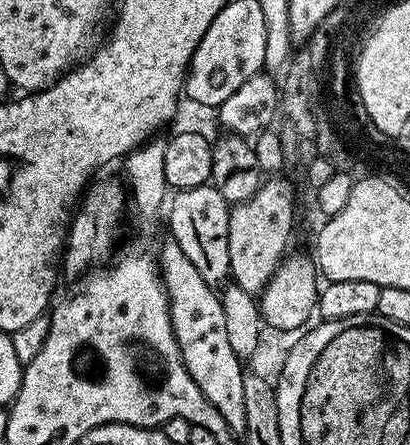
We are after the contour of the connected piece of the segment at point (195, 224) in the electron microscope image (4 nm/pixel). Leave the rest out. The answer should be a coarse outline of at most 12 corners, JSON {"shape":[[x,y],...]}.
{"shape":[[213,184],[169,198],[169,236],[204,283],[230,277],[231,206]]}

